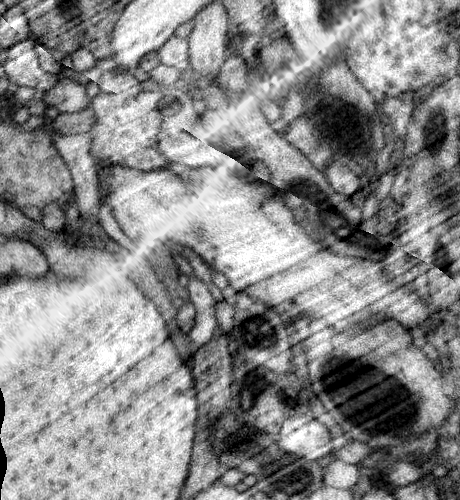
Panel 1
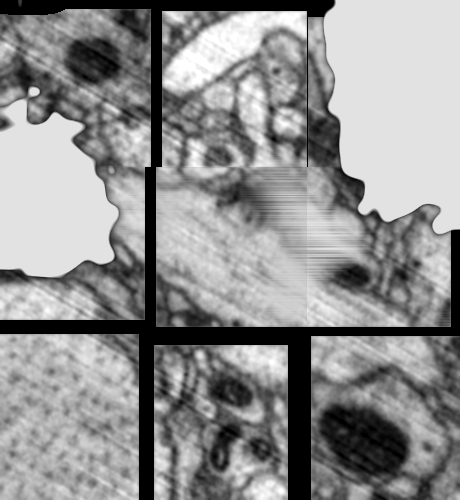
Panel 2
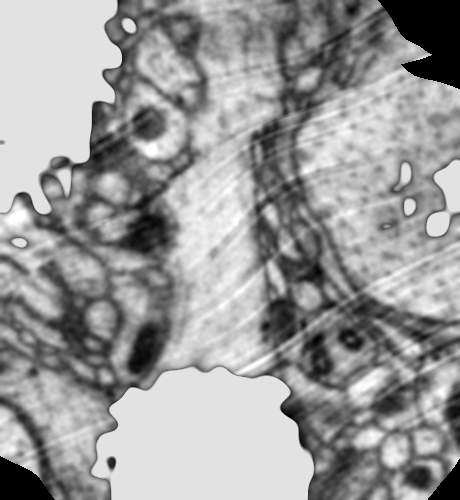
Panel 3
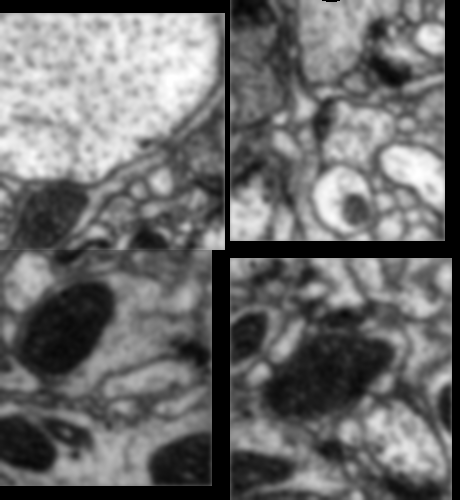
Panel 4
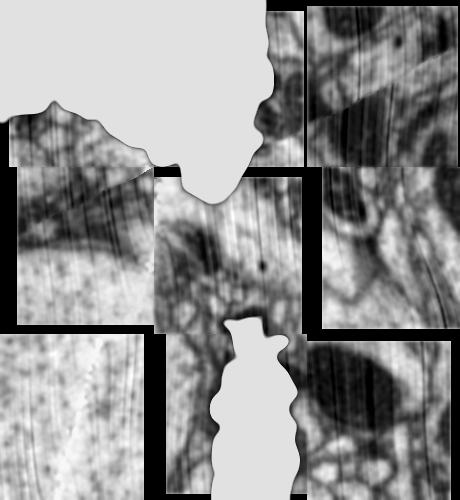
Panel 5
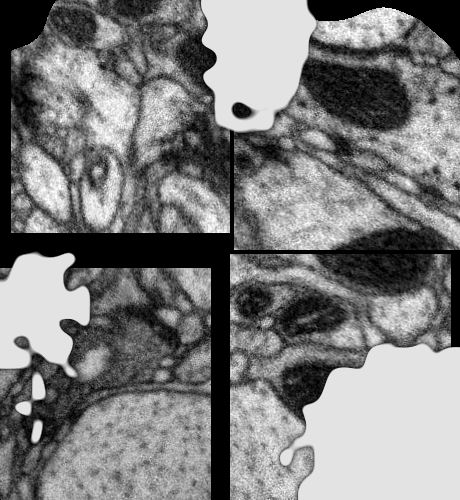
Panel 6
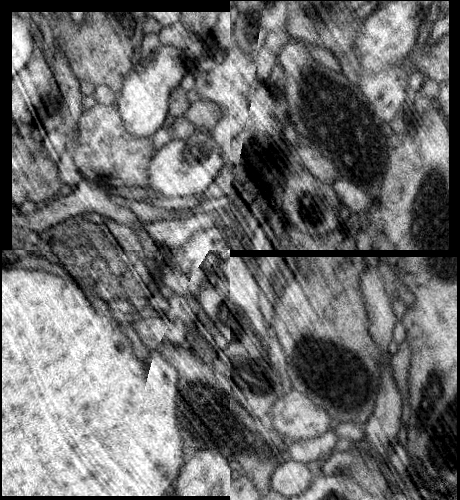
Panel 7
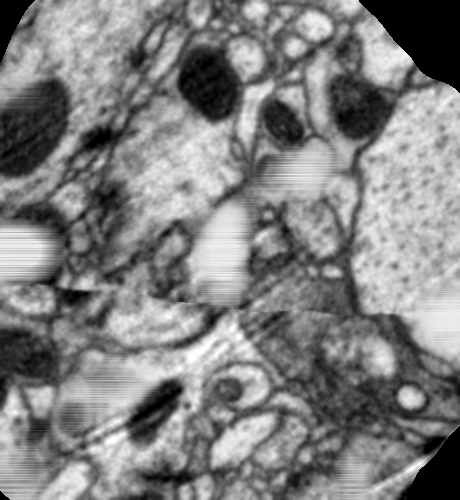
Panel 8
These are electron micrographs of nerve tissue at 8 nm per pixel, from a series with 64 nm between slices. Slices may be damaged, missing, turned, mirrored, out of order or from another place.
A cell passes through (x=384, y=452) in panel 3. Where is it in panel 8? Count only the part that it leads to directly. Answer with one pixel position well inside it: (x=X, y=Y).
(x=313, y=23)

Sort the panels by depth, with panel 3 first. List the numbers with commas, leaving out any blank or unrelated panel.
3, 2, 1, 5, 4, 7, 6, 8

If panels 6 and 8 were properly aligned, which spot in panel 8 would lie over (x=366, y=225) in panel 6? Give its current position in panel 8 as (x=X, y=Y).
(x=183, y=103)

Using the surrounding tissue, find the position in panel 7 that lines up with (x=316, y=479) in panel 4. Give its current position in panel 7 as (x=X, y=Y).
(x=437, y=128)

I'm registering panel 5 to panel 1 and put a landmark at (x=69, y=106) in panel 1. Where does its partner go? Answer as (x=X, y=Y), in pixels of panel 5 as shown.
(x=53, y=115)

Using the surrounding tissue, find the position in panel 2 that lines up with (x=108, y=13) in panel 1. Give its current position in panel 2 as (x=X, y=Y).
(x=137, y=63)

